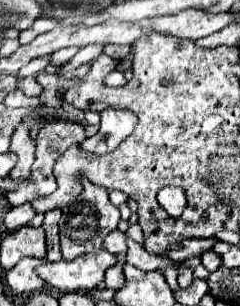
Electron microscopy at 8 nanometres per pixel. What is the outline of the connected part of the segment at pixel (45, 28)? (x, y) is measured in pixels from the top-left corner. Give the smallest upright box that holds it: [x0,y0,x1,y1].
[34,17,58,38]

